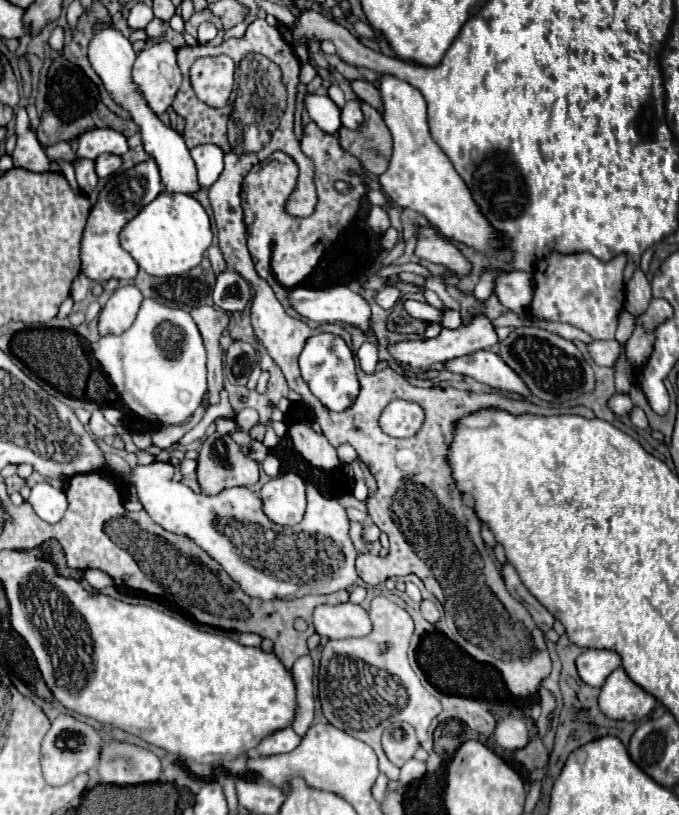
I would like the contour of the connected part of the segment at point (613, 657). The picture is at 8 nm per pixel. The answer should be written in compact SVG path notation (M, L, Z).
M584 650L576 658L578 674L588 686L600 688L612 670L620 668L622 660L614 650Z

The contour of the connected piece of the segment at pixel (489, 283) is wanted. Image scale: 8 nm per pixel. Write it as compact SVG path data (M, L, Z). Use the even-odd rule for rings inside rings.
M490 268L490 270L486 270L482 276L480 276L480 282L476 284L476 288L474 288L474 298L484 306L486 304L486 300L492 296L492 292L494 292L494 276L496 276L496 268Z

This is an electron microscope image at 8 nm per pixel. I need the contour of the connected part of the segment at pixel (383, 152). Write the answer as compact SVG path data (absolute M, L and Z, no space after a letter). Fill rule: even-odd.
M362 102L364 110L364 128L360 132L352 132L348 128L338 130L340 148L356 156L362 168L368 174L380 176L388 168L390 150L392 150L392 136L380 116L380 112L366 102Z

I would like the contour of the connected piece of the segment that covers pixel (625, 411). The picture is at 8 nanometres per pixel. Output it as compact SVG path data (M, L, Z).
M614 394L610 400L608 400L608 408L616 414L616 416L628 416L630 412L632 412L632 408L634 408L634 404L632 404L632 400L630 400L630 396L628 394Z

